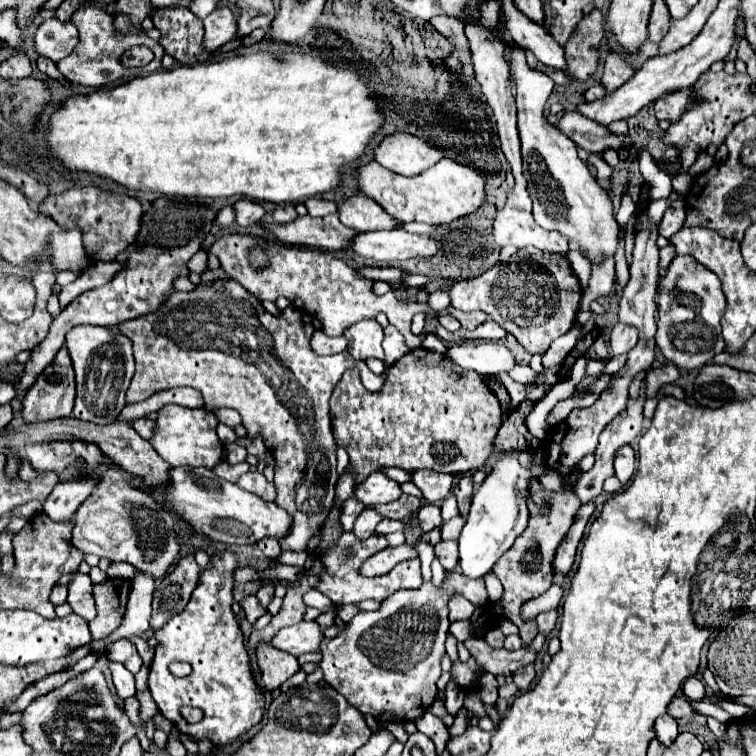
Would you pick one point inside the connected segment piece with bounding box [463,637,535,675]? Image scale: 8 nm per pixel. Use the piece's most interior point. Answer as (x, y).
(499, 661)

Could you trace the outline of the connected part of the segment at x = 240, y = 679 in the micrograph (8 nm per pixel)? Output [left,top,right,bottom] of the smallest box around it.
[149,551,265,745]

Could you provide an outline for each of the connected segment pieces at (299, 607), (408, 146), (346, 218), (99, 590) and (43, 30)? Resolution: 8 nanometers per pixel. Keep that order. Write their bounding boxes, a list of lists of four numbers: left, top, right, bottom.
[[249,575,319,651],[373,131,443,175],[339,195,399,233],[89,579,131,639],[35,17,79,61]]

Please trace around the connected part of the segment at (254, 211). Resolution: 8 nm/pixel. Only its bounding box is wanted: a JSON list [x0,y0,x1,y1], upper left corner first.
[233,199,265,227]

